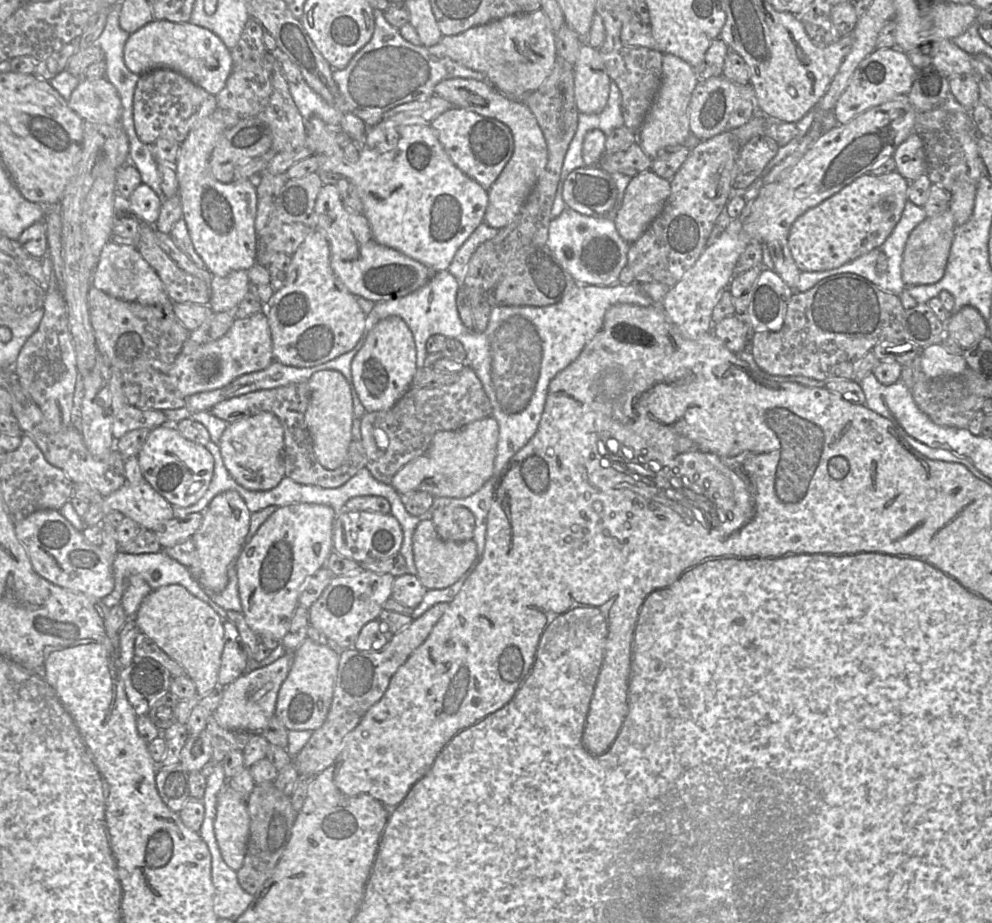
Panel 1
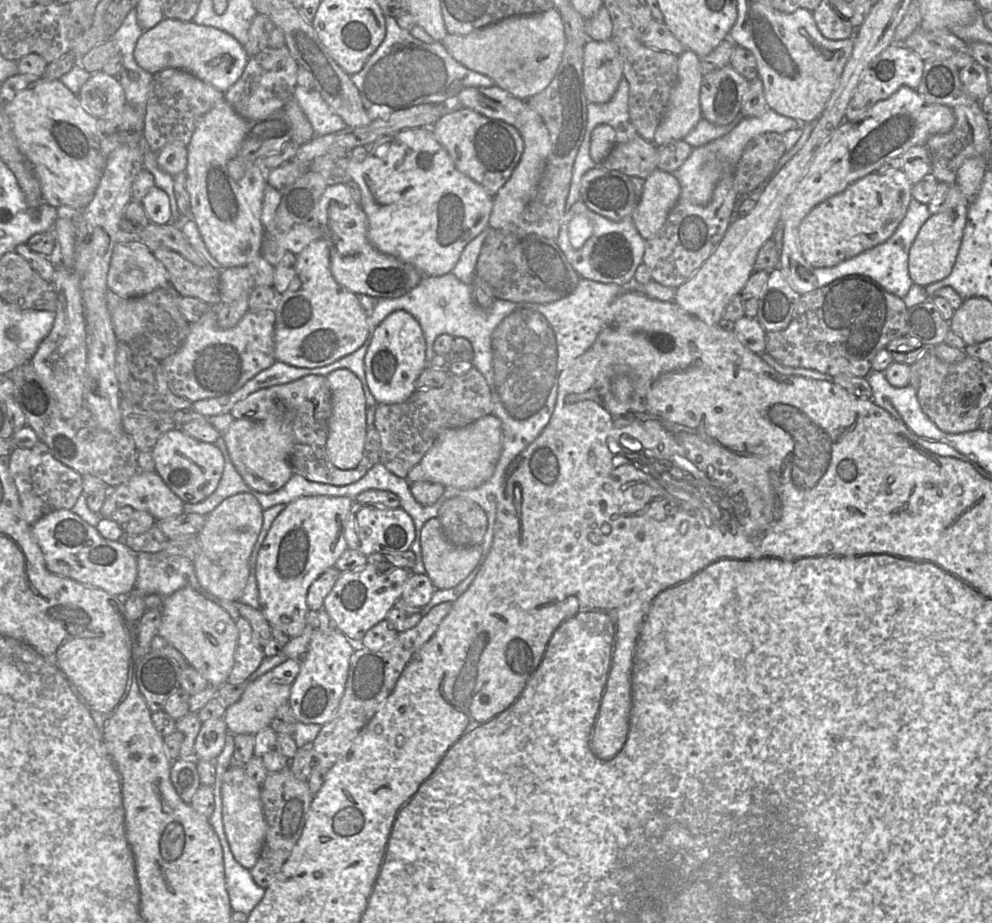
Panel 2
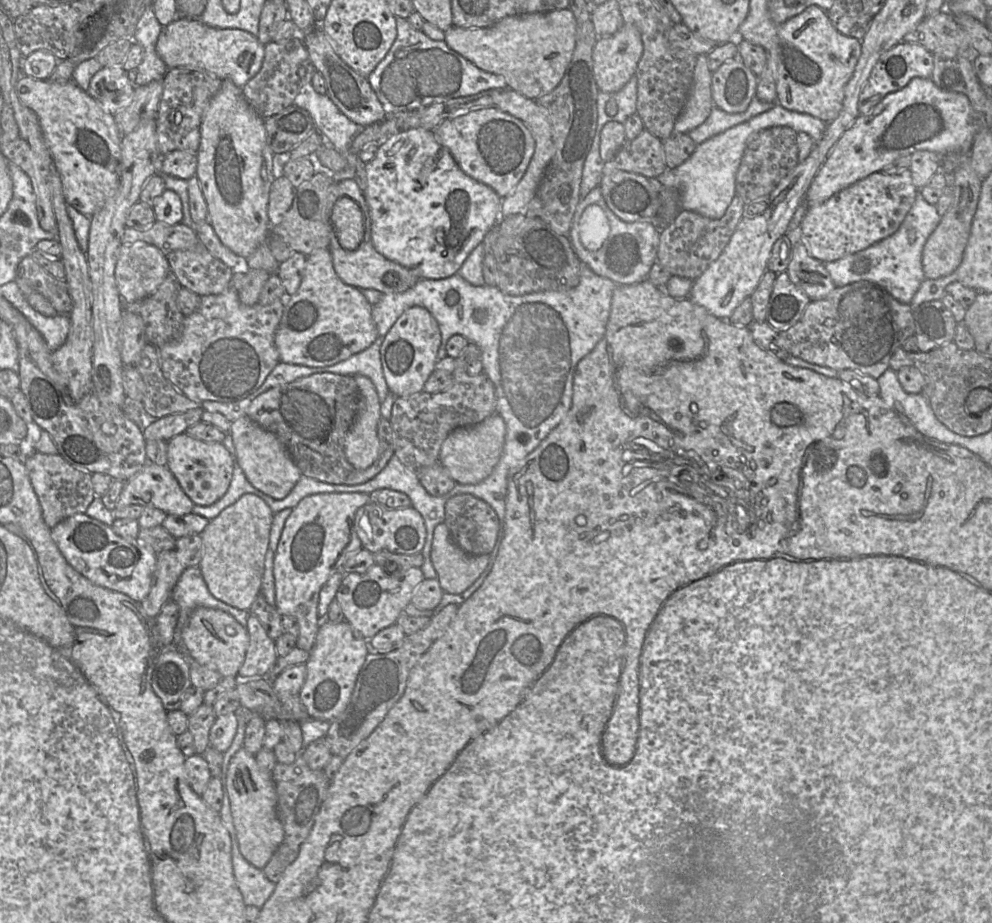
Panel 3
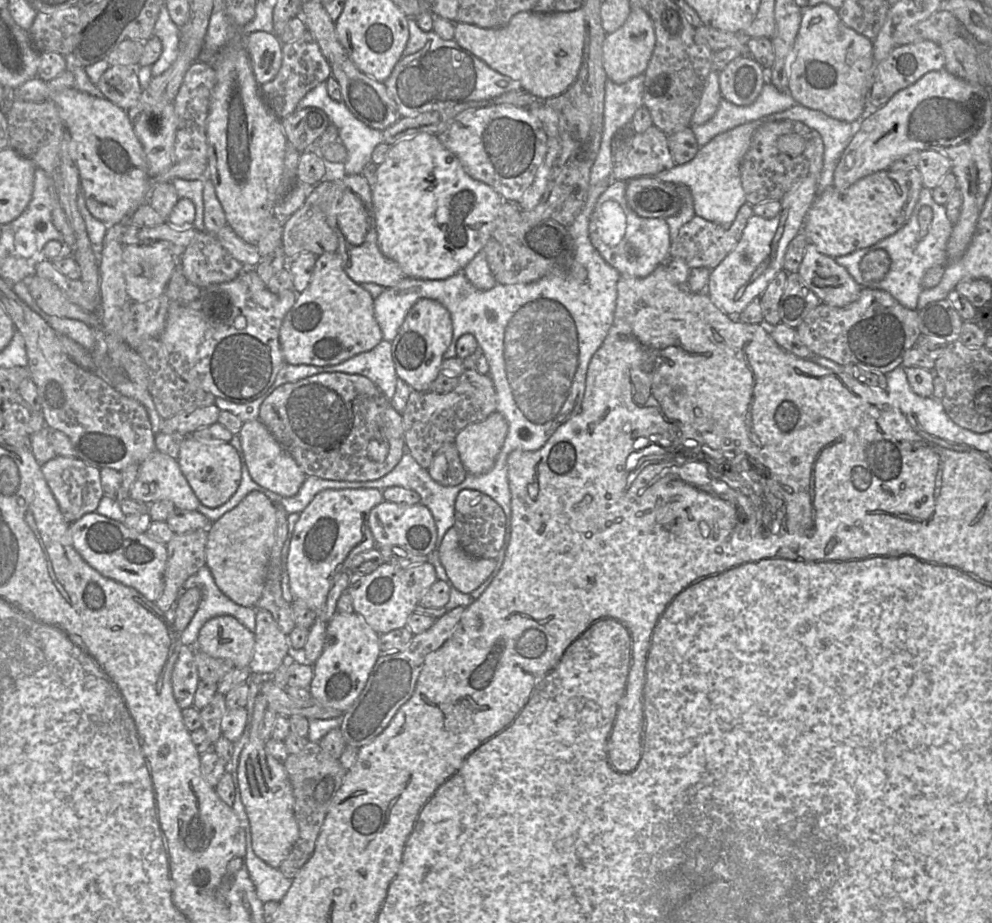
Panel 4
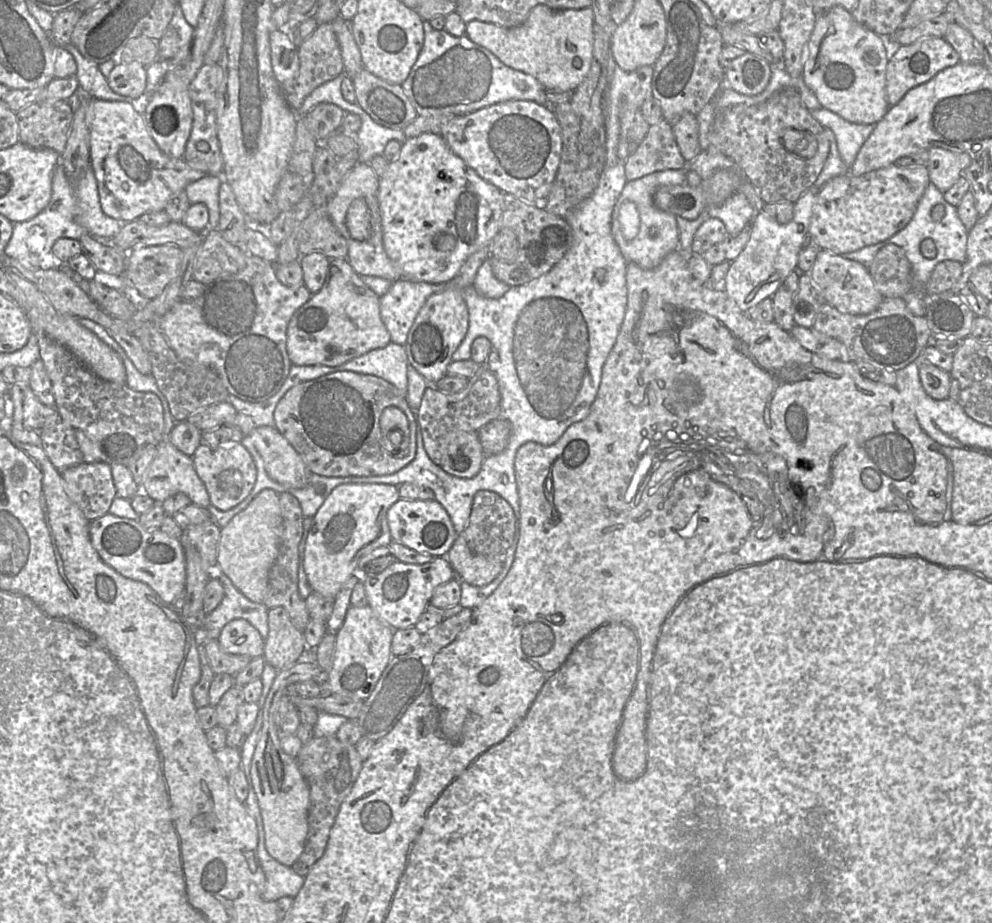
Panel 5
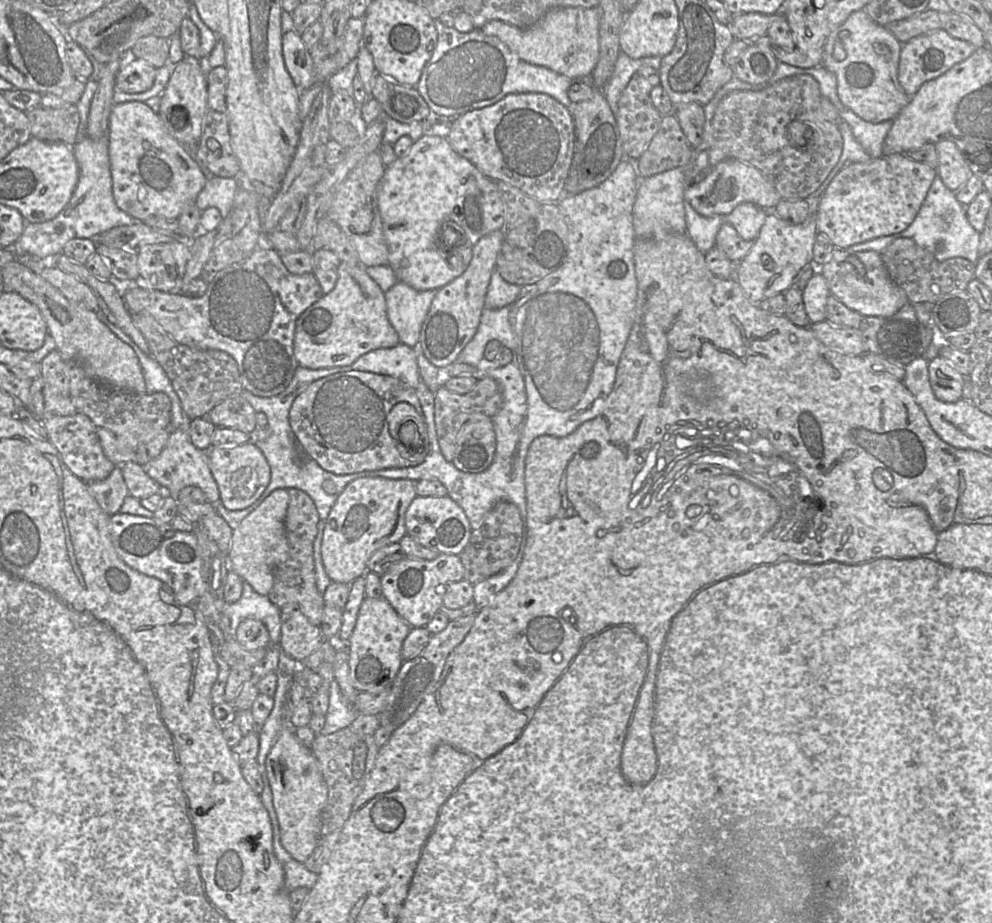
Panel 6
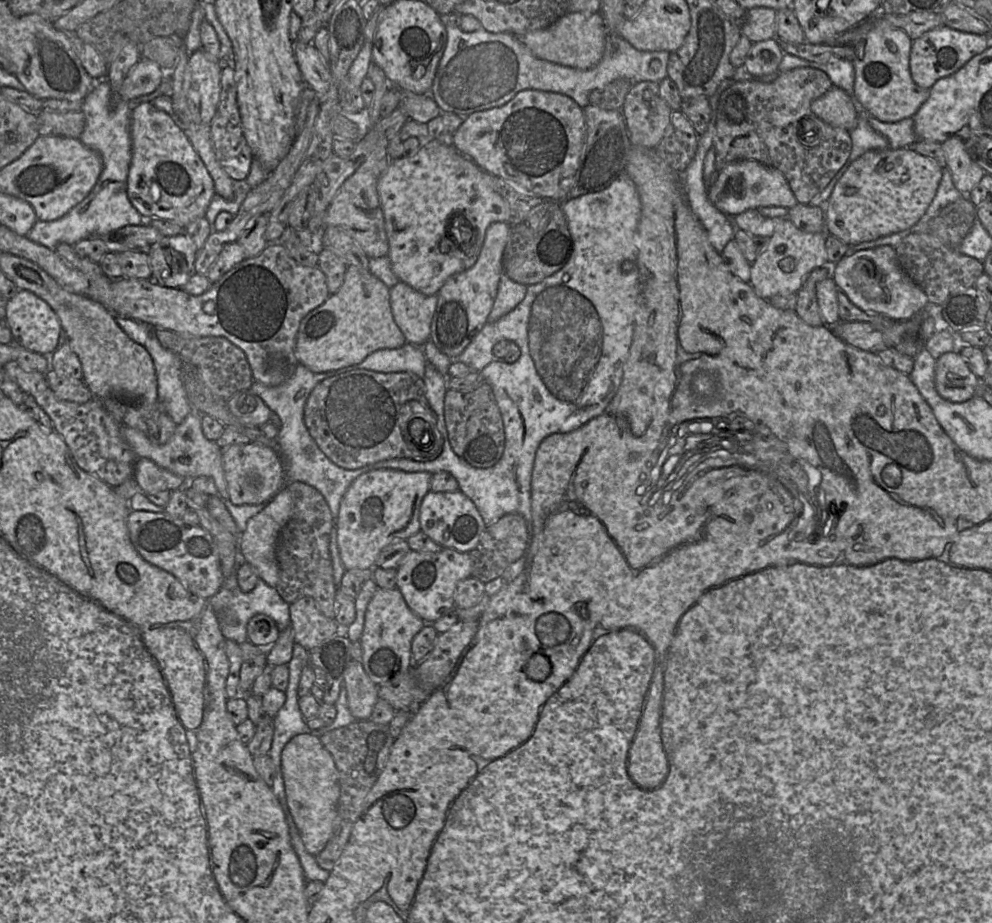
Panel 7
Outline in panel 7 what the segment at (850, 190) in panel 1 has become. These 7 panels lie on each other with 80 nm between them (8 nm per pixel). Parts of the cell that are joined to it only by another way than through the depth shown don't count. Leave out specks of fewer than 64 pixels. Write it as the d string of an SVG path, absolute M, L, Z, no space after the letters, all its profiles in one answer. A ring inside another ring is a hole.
M909 147L876 149L853 161L823 207L826 234L852 246L914 226L936 195L943 169Z

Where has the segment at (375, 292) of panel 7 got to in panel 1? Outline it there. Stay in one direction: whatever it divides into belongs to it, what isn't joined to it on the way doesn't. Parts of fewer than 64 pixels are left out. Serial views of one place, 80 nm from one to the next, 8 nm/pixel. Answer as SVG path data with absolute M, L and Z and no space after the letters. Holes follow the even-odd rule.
M321 232L309 234L290 258L286 284L274 291L266 308L273 360L310 368L351 351L366 332L367 315L333 273L328 242Z

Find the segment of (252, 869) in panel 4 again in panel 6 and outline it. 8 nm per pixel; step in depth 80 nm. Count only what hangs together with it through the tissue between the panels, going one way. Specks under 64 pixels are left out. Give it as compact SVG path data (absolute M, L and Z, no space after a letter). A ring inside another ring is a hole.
M275 835L275 853L284 869L284 889L292 892L298 888L311 888L318 879L318 873L309 871L304 862L294 860L281 846Z

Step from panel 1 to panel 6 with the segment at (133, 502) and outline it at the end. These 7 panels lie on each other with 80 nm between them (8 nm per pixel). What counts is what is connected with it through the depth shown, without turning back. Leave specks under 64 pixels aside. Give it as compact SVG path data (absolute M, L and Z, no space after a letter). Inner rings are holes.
M189 424L181 425L172 432L159 455L150 460L144 468L147 474L161 486L160 493L164 496L175 495L187 486L196 486L203 491L209 503L219 503L219 489L211 473L208 452L198 449L192 444Z

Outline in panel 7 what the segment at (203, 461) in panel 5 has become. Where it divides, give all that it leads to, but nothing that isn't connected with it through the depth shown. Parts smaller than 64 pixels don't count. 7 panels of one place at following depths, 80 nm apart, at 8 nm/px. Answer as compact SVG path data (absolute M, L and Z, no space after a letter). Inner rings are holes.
M258 443L222 448L222 462L228 500L235 505L256 505L270 501L286 486L285 467L279 453Z

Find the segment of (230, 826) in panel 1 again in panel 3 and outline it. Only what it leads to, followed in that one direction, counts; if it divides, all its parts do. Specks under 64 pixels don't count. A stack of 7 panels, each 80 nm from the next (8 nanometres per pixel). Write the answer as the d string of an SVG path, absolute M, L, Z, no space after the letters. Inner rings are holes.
M241 748L233 756L223 777L238 849L248 863L260 869L268 863L284 839L284 829L276 812L277 795L270 772L258 765L255 755Z

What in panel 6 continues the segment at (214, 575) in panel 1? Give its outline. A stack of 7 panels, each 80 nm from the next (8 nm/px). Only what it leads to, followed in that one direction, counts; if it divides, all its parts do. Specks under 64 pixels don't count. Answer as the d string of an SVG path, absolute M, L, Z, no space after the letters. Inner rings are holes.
M276 490L268 495L237 528L233 529L228 552L229 572L239 575L260 595L267 595L274 582L274 569L288 558L285 517L289 504L289 491Z

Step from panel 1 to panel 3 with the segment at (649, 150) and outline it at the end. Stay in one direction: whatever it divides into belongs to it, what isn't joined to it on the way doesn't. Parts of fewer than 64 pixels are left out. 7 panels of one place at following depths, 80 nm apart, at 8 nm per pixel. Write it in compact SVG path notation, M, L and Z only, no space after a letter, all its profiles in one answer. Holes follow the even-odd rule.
M697 55L692 86L686 104L674 125L674 134L688 133L705 122L714 107L711 94L712 72L706 55Z

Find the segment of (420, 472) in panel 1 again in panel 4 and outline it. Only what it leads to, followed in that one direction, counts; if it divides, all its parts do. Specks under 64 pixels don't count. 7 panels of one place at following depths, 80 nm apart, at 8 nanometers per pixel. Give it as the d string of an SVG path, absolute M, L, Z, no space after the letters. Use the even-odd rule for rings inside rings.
M496 411L457 434L455 445L468 475L481 475L493 467L507 433L507 420Z

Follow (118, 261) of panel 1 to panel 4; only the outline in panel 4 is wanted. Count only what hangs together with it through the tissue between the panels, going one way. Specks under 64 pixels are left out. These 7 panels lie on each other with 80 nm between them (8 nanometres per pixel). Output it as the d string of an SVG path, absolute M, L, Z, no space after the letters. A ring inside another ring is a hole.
M165 244L123 247L123 276L133 303L144 303L163 293L177 258Z

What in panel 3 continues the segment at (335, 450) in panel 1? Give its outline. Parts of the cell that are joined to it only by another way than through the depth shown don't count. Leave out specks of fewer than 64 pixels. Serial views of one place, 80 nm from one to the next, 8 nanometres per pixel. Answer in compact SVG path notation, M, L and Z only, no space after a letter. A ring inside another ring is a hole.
M353 376L361 397L360 409L349 429L344 445L347 461L356 469L370 467L379 457L377 434L381 418L381 401L375 386L365 376Z

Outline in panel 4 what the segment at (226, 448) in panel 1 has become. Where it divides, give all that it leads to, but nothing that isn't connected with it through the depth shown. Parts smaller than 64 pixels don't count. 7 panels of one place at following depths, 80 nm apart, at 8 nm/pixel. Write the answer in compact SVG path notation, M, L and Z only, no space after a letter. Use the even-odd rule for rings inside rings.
M259 420L244 422L237 436L241 443L243 464L258 485L285 498L294 496L300 490L307 475L264 424Z

